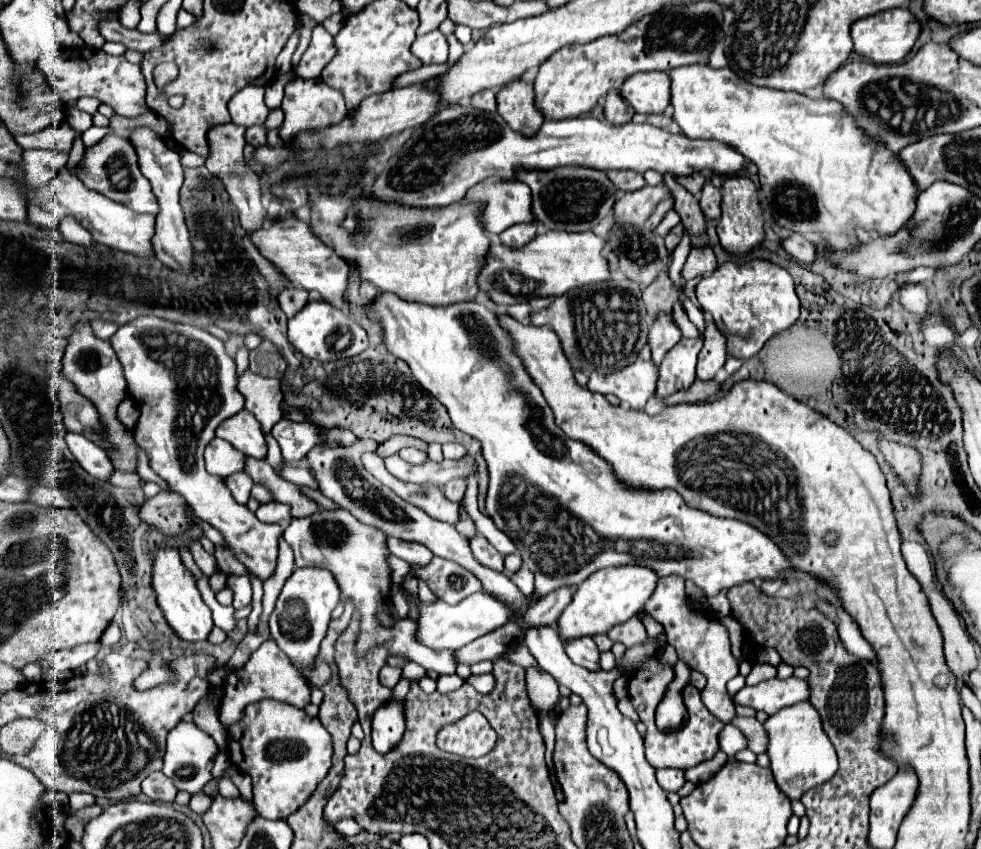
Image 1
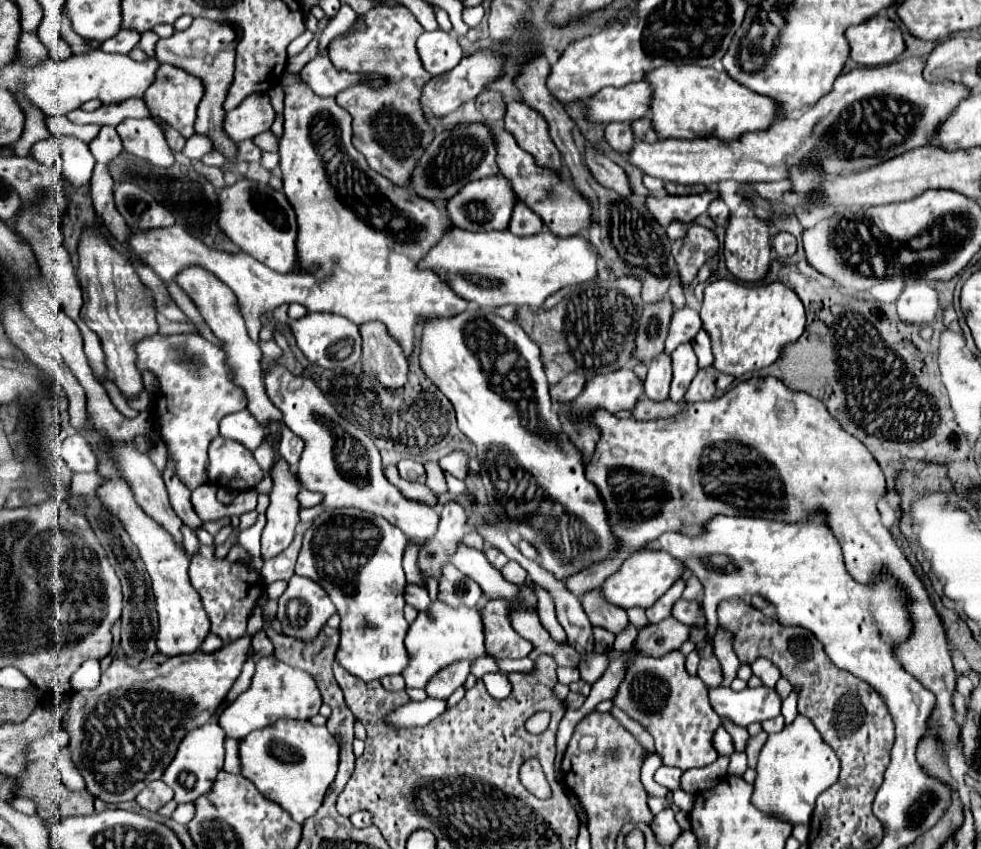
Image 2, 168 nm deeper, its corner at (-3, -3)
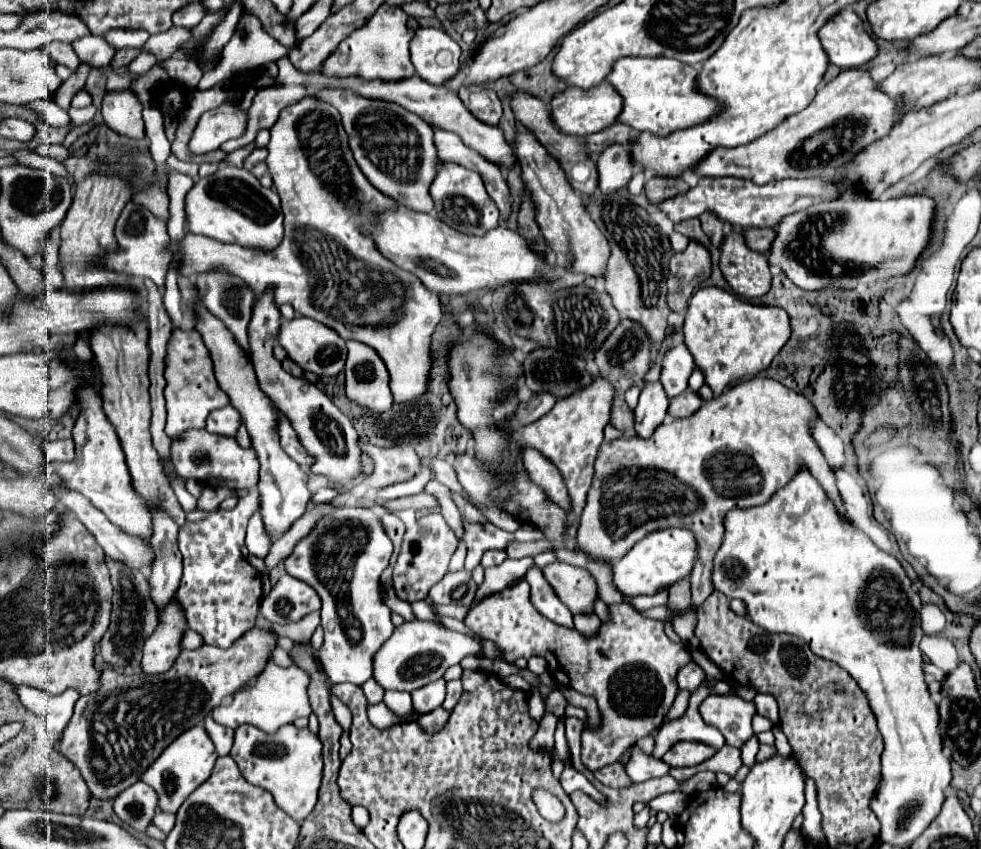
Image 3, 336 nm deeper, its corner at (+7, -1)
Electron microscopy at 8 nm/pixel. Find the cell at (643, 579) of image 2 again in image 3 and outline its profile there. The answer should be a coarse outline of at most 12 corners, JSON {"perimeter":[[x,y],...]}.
{"perimeter":[[689,529],[649,533],[613,565],[623,595],[653,595],[691,575]]}

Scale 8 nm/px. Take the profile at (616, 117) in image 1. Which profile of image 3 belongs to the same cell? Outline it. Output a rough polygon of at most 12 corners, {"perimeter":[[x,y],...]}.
{"perimeter":[[607,147],[597,159],[599,191],[611,195],[633,177],[625,147]]}

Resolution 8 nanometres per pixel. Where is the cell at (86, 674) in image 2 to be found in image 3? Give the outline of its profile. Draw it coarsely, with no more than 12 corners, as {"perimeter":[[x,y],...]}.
{"perimeter":[[17,687],[23,707],[45,721],[53,739],[69,723],[79,693],[53,697]]}

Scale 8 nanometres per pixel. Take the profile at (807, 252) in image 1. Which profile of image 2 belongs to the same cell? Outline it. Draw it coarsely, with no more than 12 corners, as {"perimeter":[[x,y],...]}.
{"perimeter":[[779,233],[771,241],[779,257],[797,253],[797,239],[791,233]]}

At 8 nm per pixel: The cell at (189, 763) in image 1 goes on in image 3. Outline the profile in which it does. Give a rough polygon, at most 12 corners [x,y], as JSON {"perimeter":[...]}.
{"perimeter":[[197,725],[141,775],[159,811],[177,813],[217,753]]}

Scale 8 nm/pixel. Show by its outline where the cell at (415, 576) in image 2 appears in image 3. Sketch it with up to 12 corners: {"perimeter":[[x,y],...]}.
{"perimeter":[[385,513],[381,517],[385,533],[393,541],[395,553],[397,559],[405,525],[397,515]]}

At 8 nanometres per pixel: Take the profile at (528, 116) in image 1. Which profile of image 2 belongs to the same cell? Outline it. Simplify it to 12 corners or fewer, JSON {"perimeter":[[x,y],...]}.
{"perimeter":[[509,101],[505,129],[539,165],[561,173],[549,125],[525,101]]}

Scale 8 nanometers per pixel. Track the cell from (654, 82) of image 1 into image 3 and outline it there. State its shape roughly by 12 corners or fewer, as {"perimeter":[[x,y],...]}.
{"perimeter":[[605,83],[567,87],[551,121],[585,137],[615,123],[621,99]]}

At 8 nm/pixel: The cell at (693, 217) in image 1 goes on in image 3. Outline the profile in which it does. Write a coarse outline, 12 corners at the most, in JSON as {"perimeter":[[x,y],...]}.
{"perimeter":[[689,241],[671,257],[667,305],[679,313],[711,275],[711,257]]}

